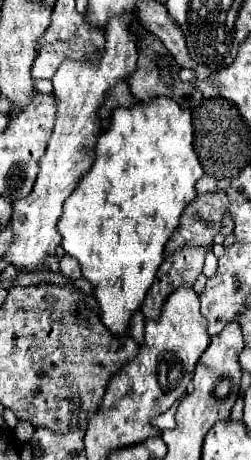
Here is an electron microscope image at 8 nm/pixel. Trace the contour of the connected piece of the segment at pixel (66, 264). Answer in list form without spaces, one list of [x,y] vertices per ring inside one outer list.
[[[62,256],[60,258],[60,270],[64,276],[72,278],[72,280],[80,280],[82,278],[82,272],[80,272],[80,264],[76,260],[72,260],[72,256]]]

